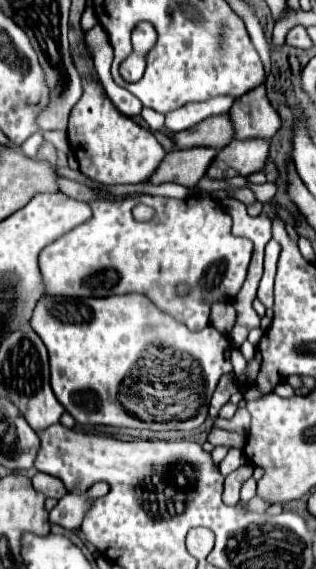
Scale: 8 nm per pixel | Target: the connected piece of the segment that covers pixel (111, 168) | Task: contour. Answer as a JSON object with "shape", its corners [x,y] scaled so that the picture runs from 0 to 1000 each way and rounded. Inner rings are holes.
{"shape":[[[259,134],[266,165],[222,197],[215,246],[253,285],[253,302],[323,323],[449,323],[525,274],[487,236],[380,200],[335,172],[316,144]]]}

